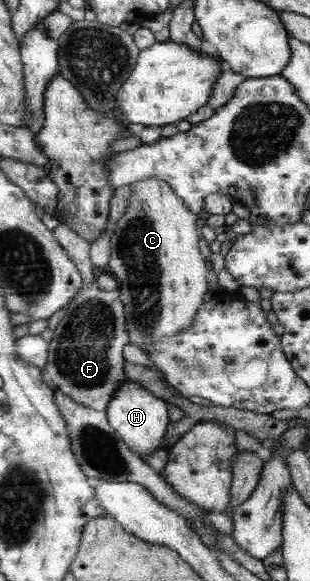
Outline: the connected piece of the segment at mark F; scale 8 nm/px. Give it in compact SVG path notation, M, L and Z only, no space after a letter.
M64 224L53 228L52 232L78 268L84 284L83 291L68 304L64 318L53 330L48 361L41 368L43 379L52 389L59 389L77 404L91 410L104 411L113 393L127 380L124 371L126 361L122 352L123 346L130 343L130 336L126 329L128 319L125 318L120 289L105 291L99 289L97 283L91 283L98 271L89 257L90 242L83 240Z

